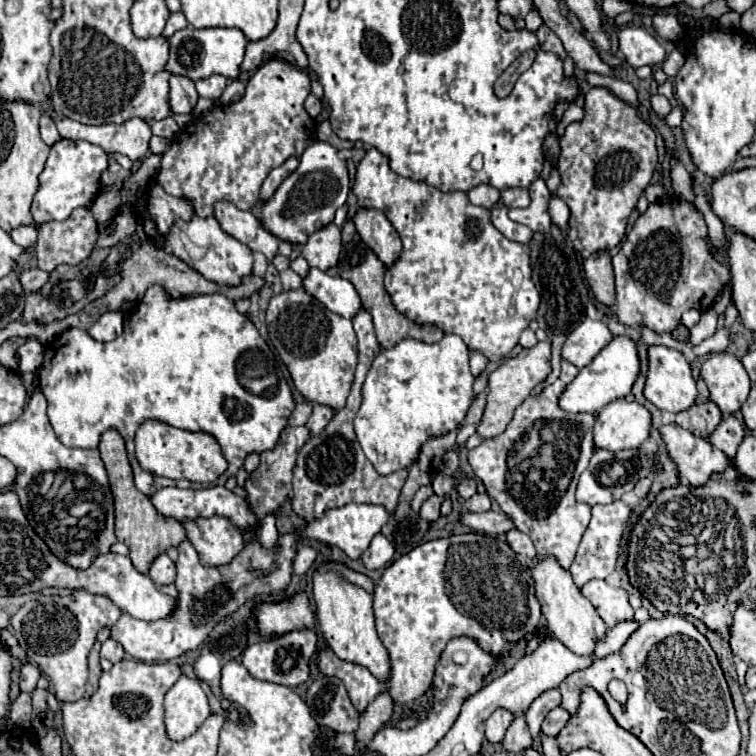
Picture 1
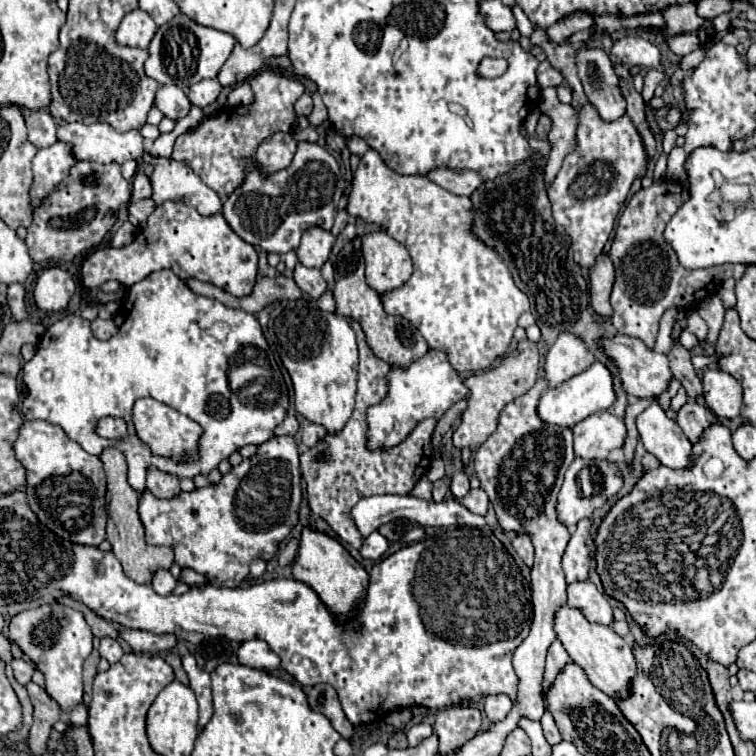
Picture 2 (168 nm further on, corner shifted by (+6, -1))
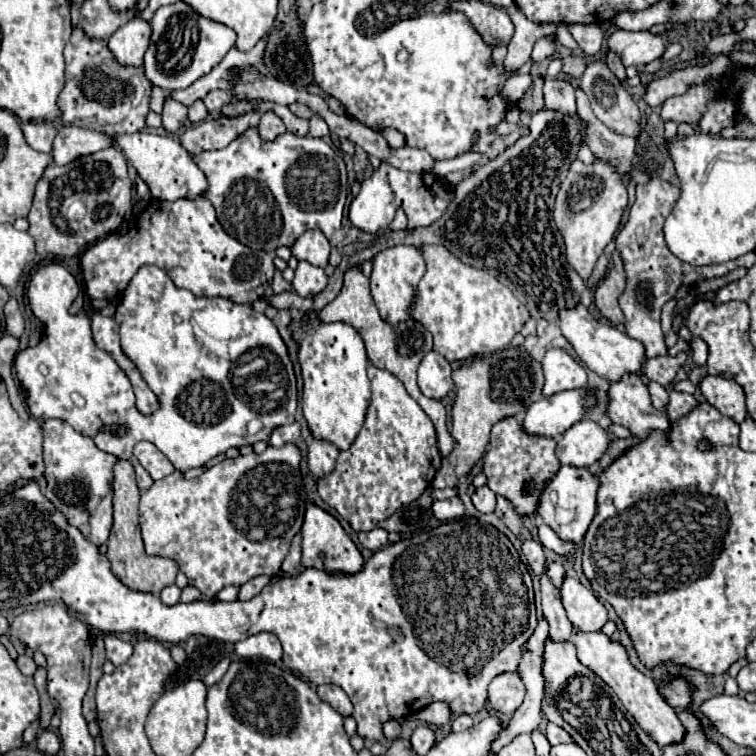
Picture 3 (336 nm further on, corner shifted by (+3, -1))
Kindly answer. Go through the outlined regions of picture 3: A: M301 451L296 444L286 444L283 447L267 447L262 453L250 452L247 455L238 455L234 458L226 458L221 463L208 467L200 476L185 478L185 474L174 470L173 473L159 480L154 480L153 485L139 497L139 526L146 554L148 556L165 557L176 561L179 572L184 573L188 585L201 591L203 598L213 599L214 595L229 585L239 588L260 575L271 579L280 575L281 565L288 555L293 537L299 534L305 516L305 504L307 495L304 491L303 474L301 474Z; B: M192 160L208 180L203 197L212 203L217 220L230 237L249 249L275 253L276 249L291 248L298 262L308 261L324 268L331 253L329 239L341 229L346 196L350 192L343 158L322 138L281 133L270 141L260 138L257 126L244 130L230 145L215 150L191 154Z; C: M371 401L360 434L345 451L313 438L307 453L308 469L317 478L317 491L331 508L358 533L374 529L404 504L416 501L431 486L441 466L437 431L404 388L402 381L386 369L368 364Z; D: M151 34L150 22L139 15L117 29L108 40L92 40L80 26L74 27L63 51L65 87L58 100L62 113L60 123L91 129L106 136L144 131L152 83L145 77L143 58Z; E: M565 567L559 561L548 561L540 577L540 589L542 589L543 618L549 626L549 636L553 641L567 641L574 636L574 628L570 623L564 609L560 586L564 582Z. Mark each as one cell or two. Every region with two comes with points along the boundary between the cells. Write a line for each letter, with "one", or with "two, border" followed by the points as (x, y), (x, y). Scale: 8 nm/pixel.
A: one
B: two, border (328, 240), (317, 228), (308, 229), (291, 245), (291, 248)
C: two, border (340, 451), (333, 469), (329, 473), (317, 478)
D: two, border (107, 40), (107, 48), (122, 65), (142, 66)
E: two, border (546, 565), (546, 573), (559, 588)

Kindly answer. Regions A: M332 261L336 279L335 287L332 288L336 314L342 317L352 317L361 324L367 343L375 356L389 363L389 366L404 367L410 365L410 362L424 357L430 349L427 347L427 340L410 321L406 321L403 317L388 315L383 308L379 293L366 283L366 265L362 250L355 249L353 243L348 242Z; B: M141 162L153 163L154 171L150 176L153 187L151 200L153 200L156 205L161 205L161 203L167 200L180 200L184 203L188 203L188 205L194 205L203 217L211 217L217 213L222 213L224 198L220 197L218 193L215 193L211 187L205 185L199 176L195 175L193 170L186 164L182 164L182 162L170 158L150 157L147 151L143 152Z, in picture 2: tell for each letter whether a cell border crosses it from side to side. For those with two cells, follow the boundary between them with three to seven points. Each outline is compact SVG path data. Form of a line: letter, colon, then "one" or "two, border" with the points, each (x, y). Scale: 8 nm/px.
A: one
B: one

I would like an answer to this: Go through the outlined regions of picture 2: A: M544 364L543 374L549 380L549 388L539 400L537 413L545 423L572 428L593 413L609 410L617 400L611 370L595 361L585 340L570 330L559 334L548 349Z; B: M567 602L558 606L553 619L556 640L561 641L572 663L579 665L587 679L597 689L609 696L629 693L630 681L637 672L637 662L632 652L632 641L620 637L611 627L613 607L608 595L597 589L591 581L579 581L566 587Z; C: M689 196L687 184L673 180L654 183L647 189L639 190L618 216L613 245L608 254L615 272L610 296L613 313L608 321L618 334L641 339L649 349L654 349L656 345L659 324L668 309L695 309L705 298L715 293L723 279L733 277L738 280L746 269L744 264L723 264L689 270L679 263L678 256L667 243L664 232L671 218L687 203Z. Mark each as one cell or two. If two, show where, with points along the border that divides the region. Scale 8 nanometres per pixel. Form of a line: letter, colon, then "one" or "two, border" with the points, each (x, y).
A: two, border (594, 360), (580, 372), (549, 388)
B: two, border (566, 603), (577, 608), (590, 621), (610, 626)
C: one

